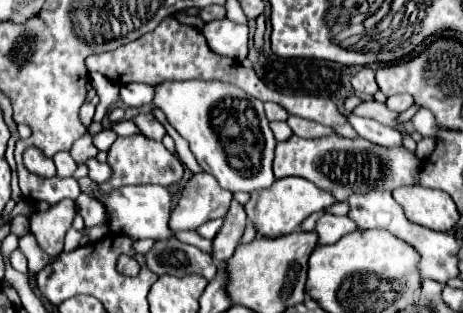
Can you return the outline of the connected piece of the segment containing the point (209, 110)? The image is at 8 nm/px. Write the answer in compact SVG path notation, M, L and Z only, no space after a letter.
M166 80L158 86L154 86L154 100L152 104L160 108L166 116L166 120L174 126L174 130L188 140L192 154L196 156L198 164L204 172L212 174L218 184L230 192L254 192L268 188L276 178L272 174L272 158L274 158L274 146L276 140L270 132L268 118L264 114L264 104L258 98L250 98L244 90L228 84L228 82L202 82L202 80Z

